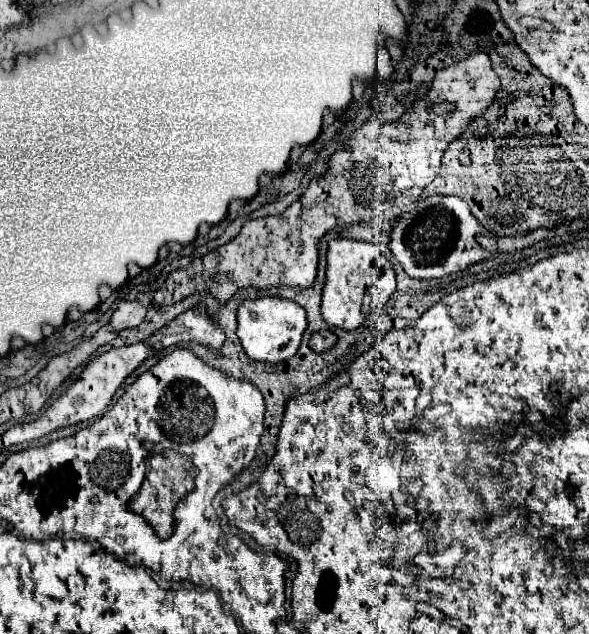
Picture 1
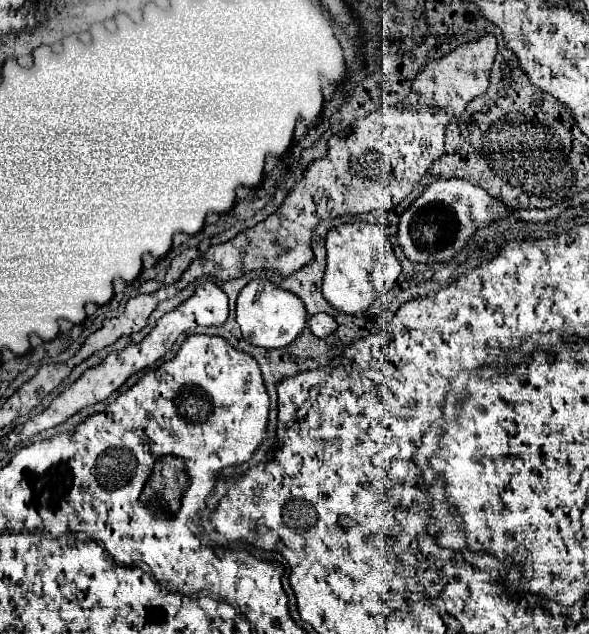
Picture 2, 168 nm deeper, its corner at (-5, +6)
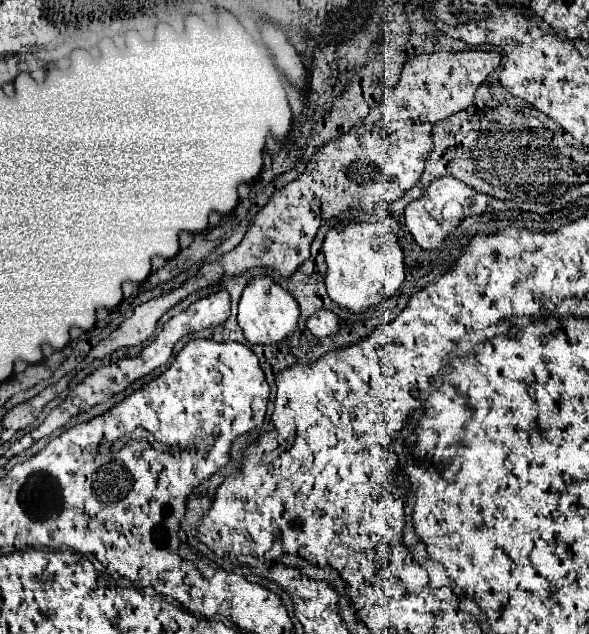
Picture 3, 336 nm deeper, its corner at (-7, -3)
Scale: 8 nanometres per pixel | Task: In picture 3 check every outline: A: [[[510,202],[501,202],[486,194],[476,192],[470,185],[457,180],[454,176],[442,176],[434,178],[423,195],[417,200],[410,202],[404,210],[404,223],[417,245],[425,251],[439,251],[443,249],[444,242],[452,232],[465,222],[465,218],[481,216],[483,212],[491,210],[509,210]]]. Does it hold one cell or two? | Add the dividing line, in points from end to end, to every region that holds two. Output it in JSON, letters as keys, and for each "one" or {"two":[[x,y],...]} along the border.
{"A":"one"}

